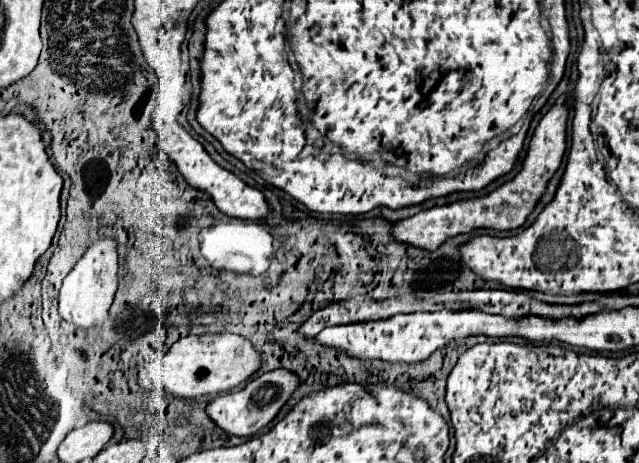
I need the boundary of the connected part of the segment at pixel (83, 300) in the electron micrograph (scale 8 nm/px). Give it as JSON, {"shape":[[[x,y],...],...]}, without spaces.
{"shape":[[[114,239],[94,241],[78,259],[74,269],[66,275],[60,289],[60,315],[78,327],[98,327],[108,317],[118,285],[118,253]]]}

